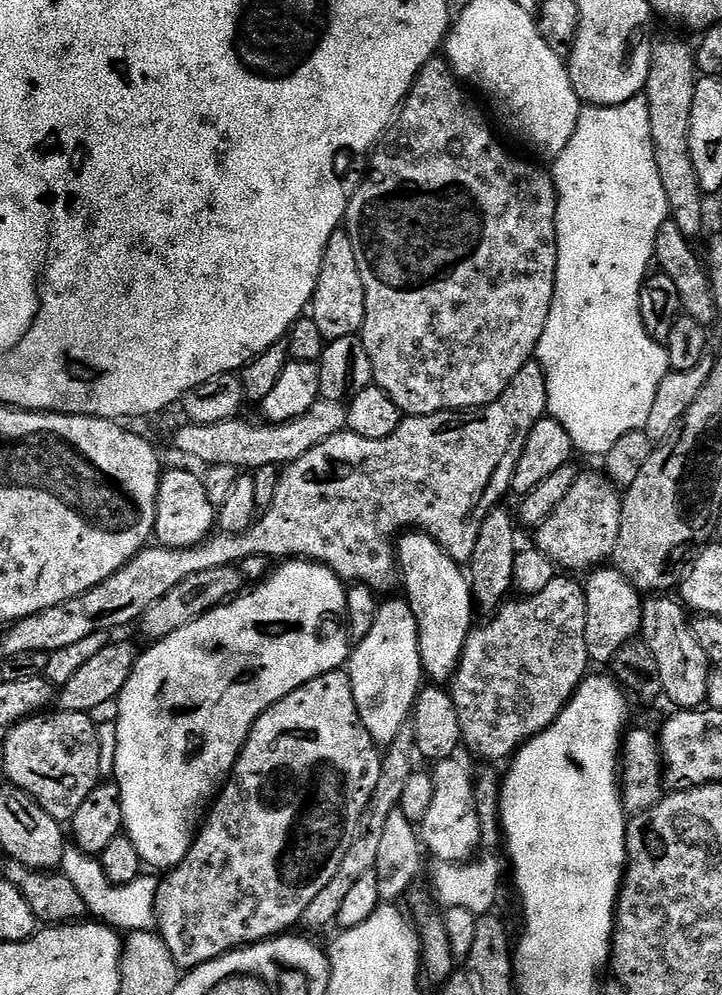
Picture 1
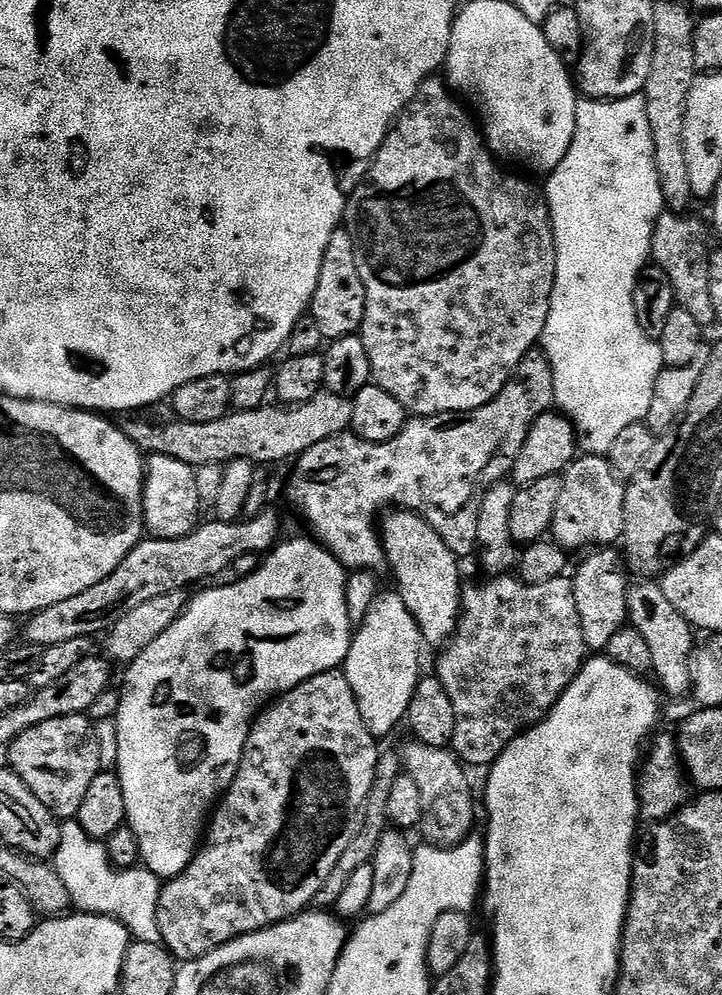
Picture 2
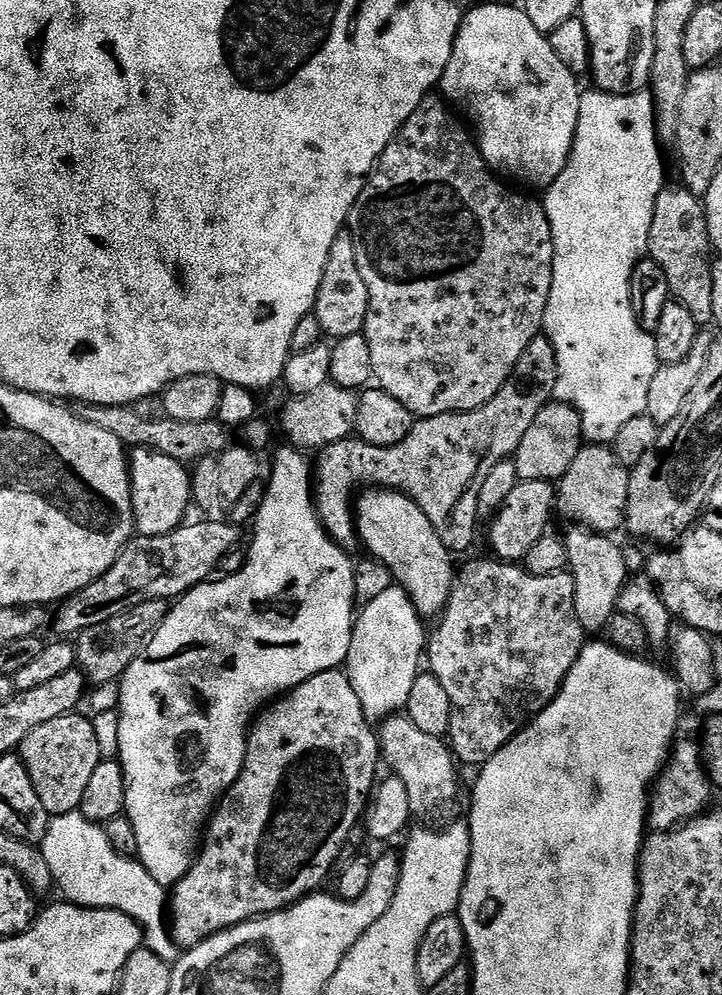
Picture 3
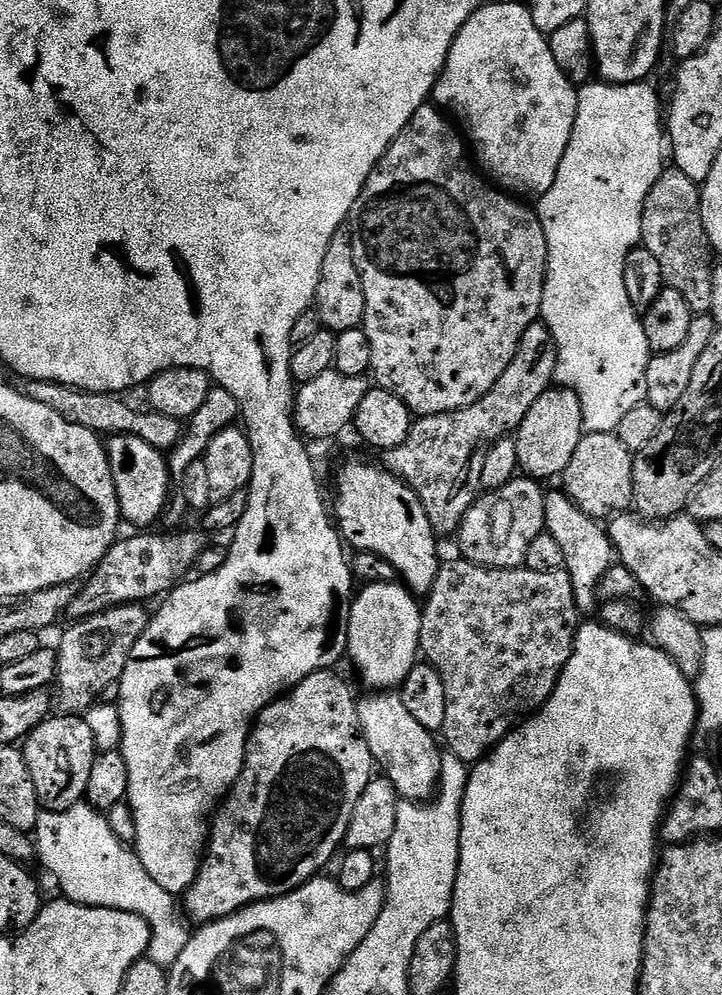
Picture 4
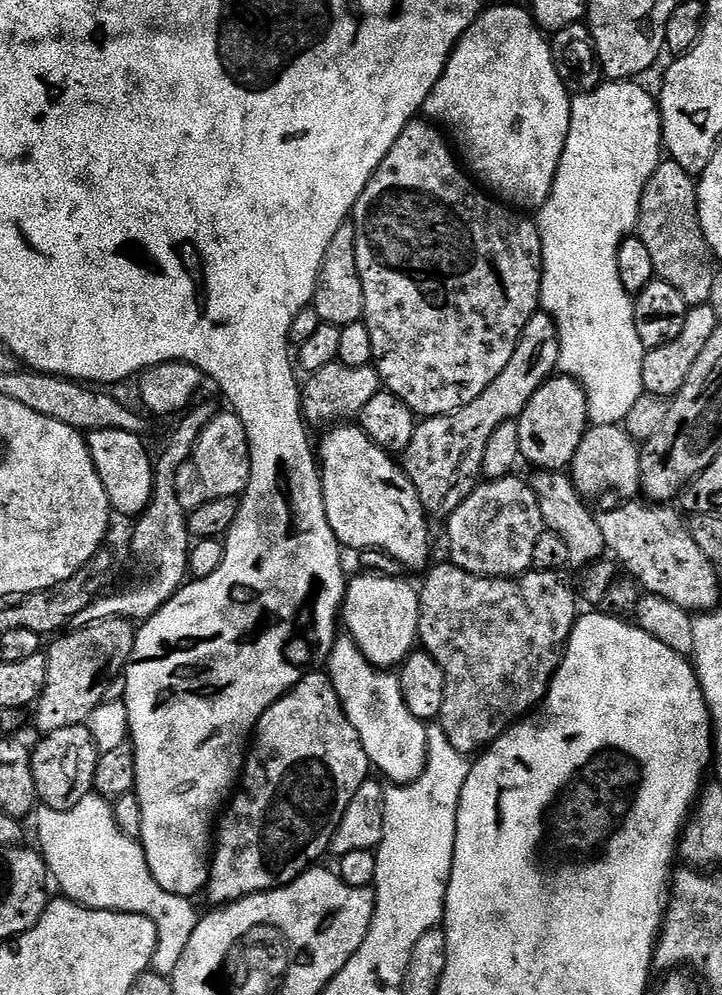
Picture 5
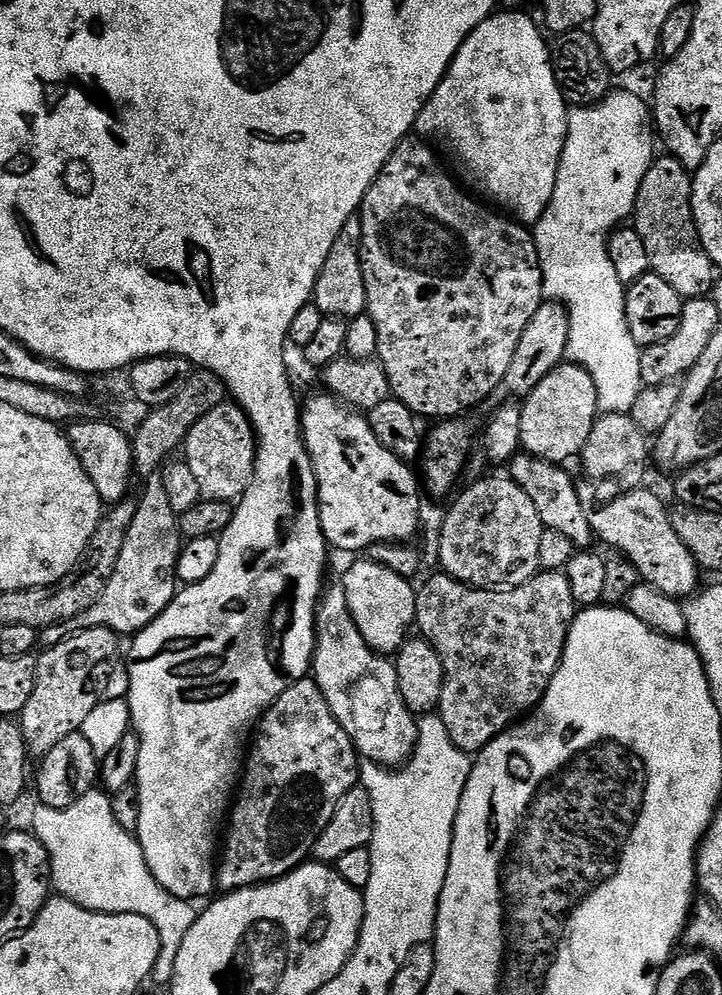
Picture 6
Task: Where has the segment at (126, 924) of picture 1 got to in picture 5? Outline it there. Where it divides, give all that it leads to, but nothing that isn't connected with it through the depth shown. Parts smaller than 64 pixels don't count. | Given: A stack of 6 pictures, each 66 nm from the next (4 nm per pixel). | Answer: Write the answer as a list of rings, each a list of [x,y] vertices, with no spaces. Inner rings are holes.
[[[90,794],[78,802],[70,810],[54,810],[43,806],[34,812],[36,820],[36,836],[40,839],[38,851],[44,858],[48,875],[61,888],[67,899],[81,904],[83,908],[97,908],[103,912],[133,912],[150,918],[156,927],[156,949],[152,959],[151,971],[170,974],[182,962],[182,954],[186,954],[186,946],[190,946],[190,938],[199,926],[202,916],[196,913],[196,908],[187,896],[170,894],[154,882],[154,874],[146,862],[143,847],[137,841],[126,838],[122,830],[118,830],[118,822],[112,817],[112,805],[100,796]]]

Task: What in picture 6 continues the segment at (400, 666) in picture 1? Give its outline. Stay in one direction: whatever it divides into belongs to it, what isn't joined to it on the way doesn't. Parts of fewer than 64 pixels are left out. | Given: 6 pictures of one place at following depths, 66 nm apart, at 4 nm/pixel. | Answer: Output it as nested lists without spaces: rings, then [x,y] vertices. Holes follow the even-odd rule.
[[[360,558],[357,564],[348,568],[342,577],[346,602],[350,606],[350,614],[369,646],[381,654],[399,652],[404,641],[409,639],[416,623],[416,588],[413,581],[394,574],[394,570],[386,570],[386,566],[378,566],[373,560]]]

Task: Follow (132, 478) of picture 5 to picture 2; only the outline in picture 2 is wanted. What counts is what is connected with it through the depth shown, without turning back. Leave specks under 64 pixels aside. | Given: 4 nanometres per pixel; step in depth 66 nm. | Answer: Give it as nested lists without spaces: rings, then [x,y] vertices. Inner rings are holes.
[[[149,455],[144,473],[144,527],[147,535],[158,540],[182,538],[197,527],[200,511],[196,469],[169,456]]]

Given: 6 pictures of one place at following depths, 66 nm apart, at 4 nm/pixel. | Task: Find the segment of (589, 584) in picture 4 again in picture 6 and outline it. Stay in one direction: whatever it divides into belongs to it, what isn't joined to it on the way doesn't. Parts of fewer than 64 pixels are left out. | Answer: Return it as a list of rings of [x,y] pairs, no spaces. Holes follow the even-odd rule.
[[[517,454],[510,462],[511,468],[511,480],[522,486],[522,490],[526,490],[526,495],[529,496],[530,502],[534,502],[538,518],[542,518],[545,528],[558,530],[558,534],[566,534],[566,538],[570,538],[570,542],[580,550],[587,549],[591,545],[588,543],[593,543],[589,509],[584,509],[584,504],[580,501],[580,492],[576,489],[571,474],[567,472],[567,467],[551,464],[537,456]]]

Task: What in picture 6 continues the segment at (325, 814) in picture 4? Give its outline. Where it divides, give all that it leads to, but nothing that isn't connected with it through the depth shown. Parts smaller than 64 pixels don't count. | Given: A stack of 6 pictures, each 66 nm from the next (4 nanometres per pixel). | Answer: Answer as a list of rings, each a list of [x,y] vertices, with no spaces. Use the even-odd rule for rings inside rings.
[[[295,680],[260,717],[254,739],[247,749],[246,767],[230,808],[230,823],[218,860],[219,891],[227,894],[240,888],[253,888],[255,884],[266,884],[305,863],[312,856],[314,842],[330,822],[338,802],[360,784],[361,767],[362,760],[350,734],[346,734],[338,718],[334,718],[315,680]]]

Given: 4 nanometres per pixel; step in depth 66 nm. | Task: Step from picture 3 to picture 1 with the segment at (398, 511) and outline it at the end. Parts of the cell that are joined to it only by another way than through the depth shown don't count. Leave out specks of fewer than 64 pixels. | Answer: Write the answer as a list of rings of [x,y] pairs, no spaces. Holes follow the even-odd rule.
[[[408,530],[396,544],[396,562],[402,577],[403,595],[416,619],[420,635],[420,665],[432,682],[451,681],[464,649],[464,642],[474,626],[472,585],[465,569],[446,554],[444,547],[427,532]]]

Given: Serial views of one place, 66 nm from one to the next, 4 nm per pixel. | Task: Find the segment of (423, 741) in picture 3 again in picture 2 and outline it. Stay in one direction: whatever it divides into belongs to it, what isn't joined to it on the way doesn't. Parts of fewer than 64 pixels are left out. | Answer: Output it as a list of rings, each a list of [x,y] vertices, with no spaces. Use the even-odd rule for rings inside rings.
[[[411,742],[402,748],[402,768],[414,778],[422,798],[422,814],[418,825],[424,831],[423,839],[437,848],[452,848],[460,844],[473,831],[472,819],[476,808],[472,805],[472,788],[468,785],[465,765],[448,748],[435,748],[429,744]]]

